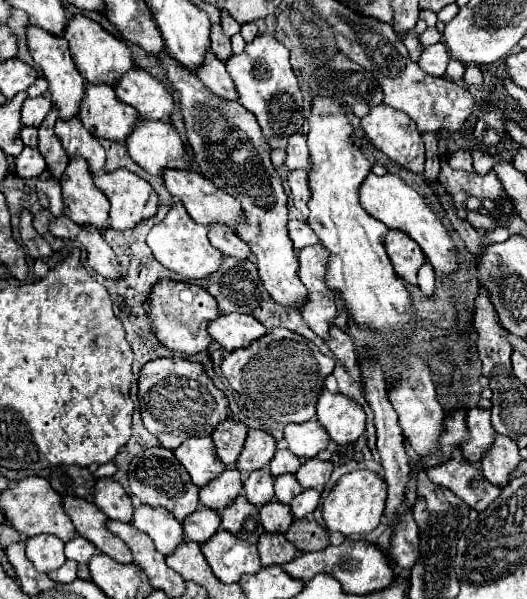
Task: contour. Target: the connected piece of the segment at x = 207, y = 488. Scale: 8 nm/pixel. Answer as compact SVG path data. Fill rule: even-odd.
M237 468L225 470L201 488L199 500L207 508L221 512L225 506L233 504L233 500L241 494L241 484L241 472Z

